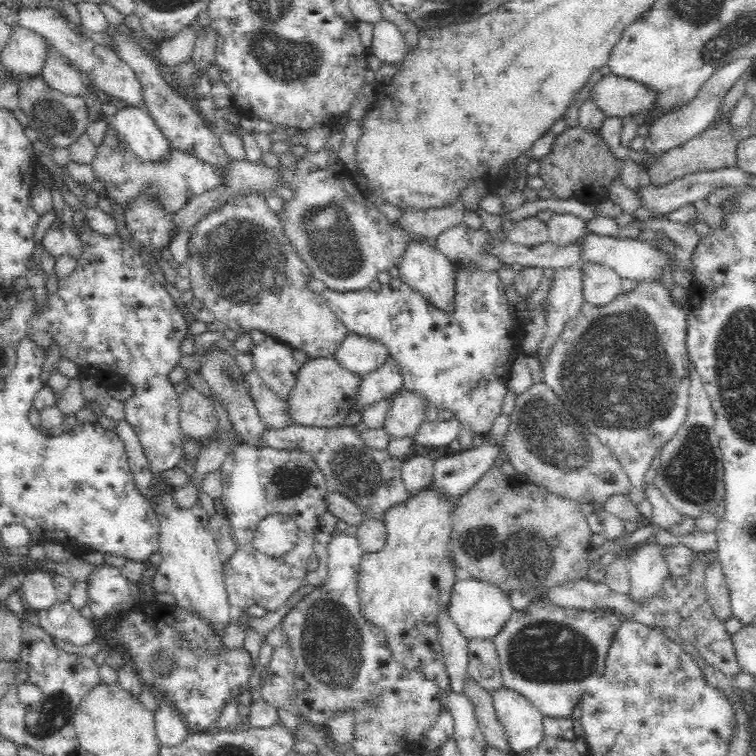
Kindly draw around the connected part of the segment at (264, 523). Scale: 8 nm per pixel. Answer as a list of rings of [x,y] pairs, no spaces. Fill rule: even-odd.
[[[274,513],[256,524],[253,546],[263,556],[277,555],[288,552],[296,540],[296,519],[289,514]]]

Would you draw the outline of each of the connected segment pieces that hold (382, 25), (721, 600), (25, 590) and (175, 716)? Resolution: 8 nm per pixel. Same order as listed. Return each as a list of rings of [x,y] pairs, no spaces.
[[[382,19],[373,24],[373,42],[371,47],[380,61],[386,64],[396,64],[409,50],[404,33],[392,22]]]
[[[718,562],[710,564],[705,574],[707,601],[714,616],[726,624],[732,614],[732,599],[728,583],[725,581],[721,566]]]
[[[40,569],[32,573],[27,572],[21,578],[19,585],[27,609],[37,612],[54,606],[57,601],[57,592],[53,574],[52,571]]]
[[[159,697],[159,708],[154,712],[156,734],[160,746],[169,747],[182,744],[188,738],[189,732],[185,722],[179,716],[178,710],[163,702]]]

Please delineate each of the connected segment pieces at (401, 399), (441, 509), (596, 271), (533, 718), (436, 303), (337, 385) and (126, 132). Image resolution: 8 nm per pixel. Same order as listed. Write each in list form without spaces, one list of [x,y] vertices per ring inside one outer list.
[[[400,390],[393,394],[393,404],[384,428],[394,438],[410,436],[425,422],[433,401],[424,391]]]
[[[431,488],[411,496],[404,505],[388,509],[384,518],[388,545],[380,552],[363,553],[355,590],[358,614],[384,635],[391,659],[406,672],[419,672],[436,685],[440,714],[450,710],[444,696],[455,693],[436,624],[436,611],[449,602],[455,582],[455,575],[444,557],[452,528],[450,510],[452,504],[442,502]]]
[[[584,263],[583,299],[600,306],[614,300],[622,293],[622,278],[613,269],[604,265]]]
[[[503,686],[492,691],[492,698],[513,754],[535,749],[544,740],[545,716],[527,698]]]
[[[412,242],[402,262],[398,264],[400,277],[416,292],[419,292],[431,305],[444,314],[454,315],[458,310],[458,281],[456,281],[456,265],[444,253],[432,250],[429,246]]]
[[[336,357],[315,358],[304,363],[288,405],[293,423],[329,428],[342,425],[359,404],[364,375],[350,370]]]
[[[144,106],[118,110],[111,120],[116,132],[130,142],[132,152],[140,161],[166,164],[172,160],[170,156],[177,148],[164,135]]]

